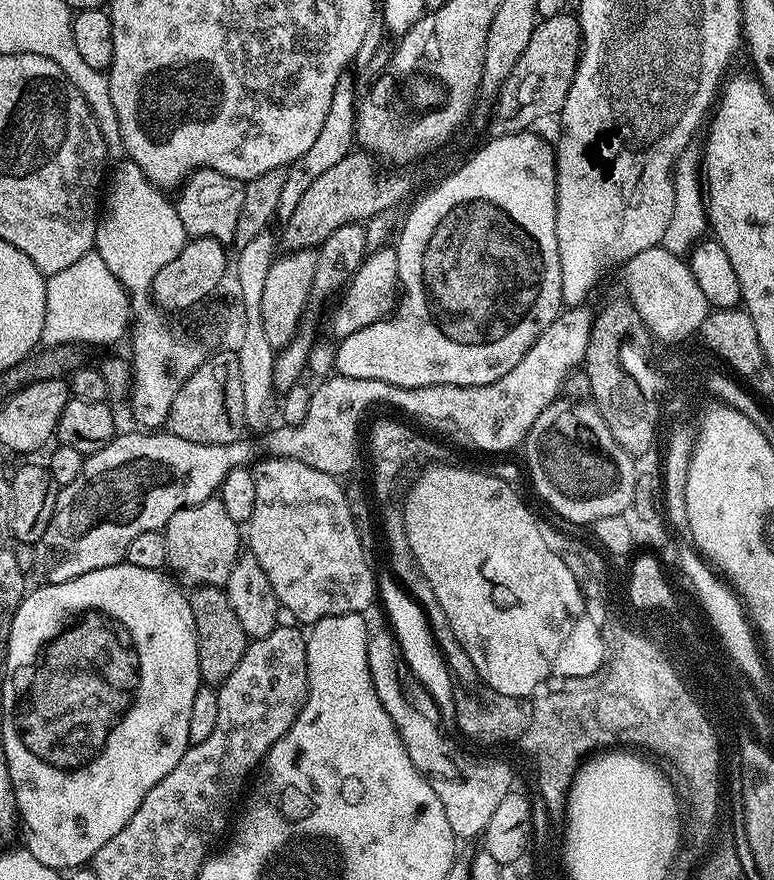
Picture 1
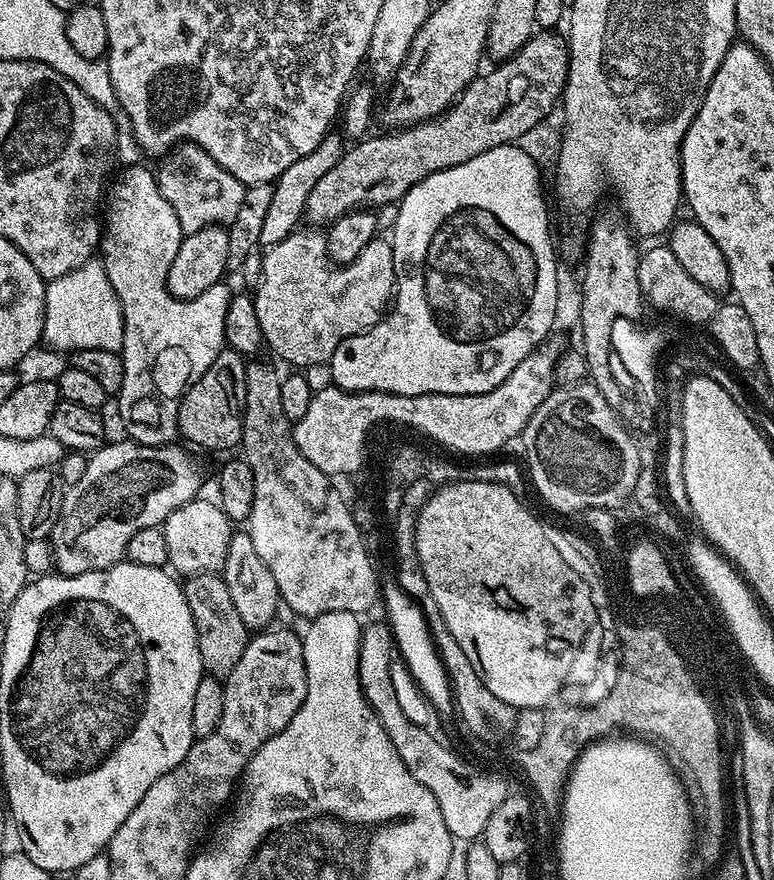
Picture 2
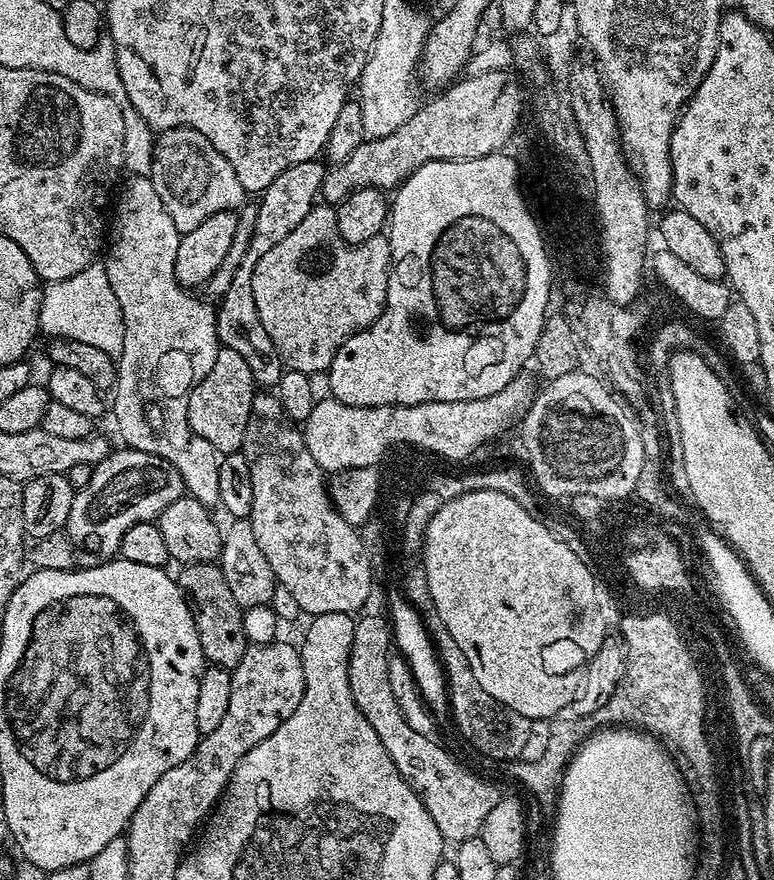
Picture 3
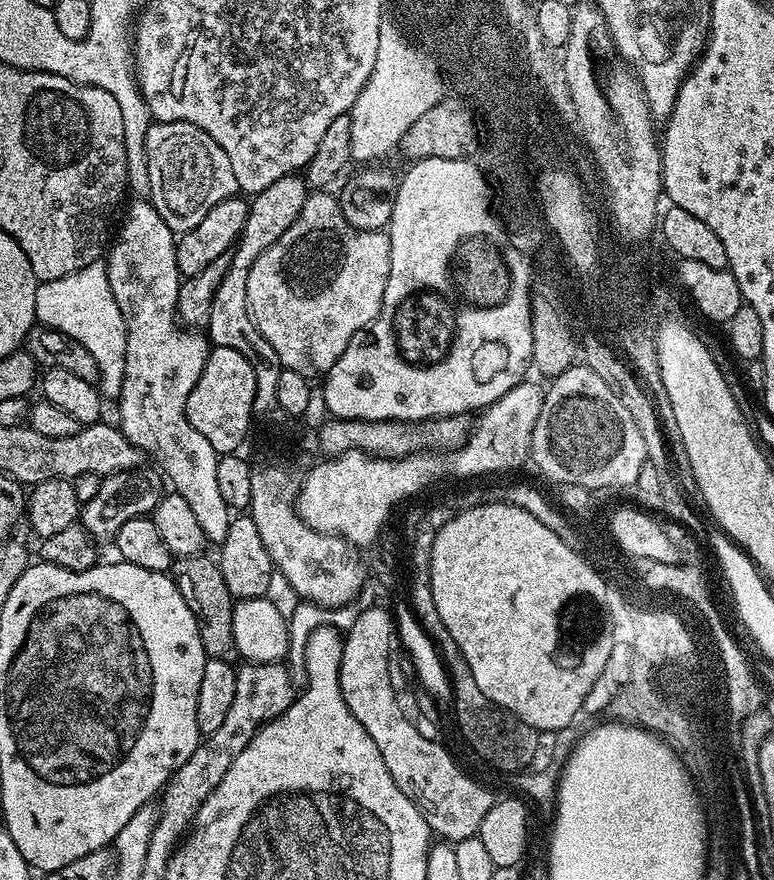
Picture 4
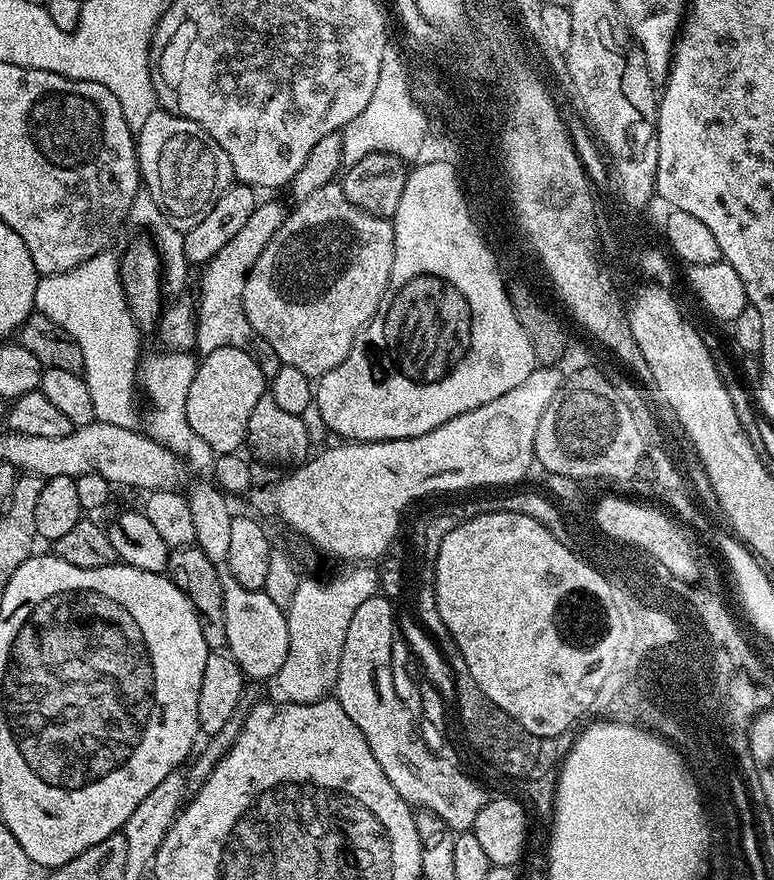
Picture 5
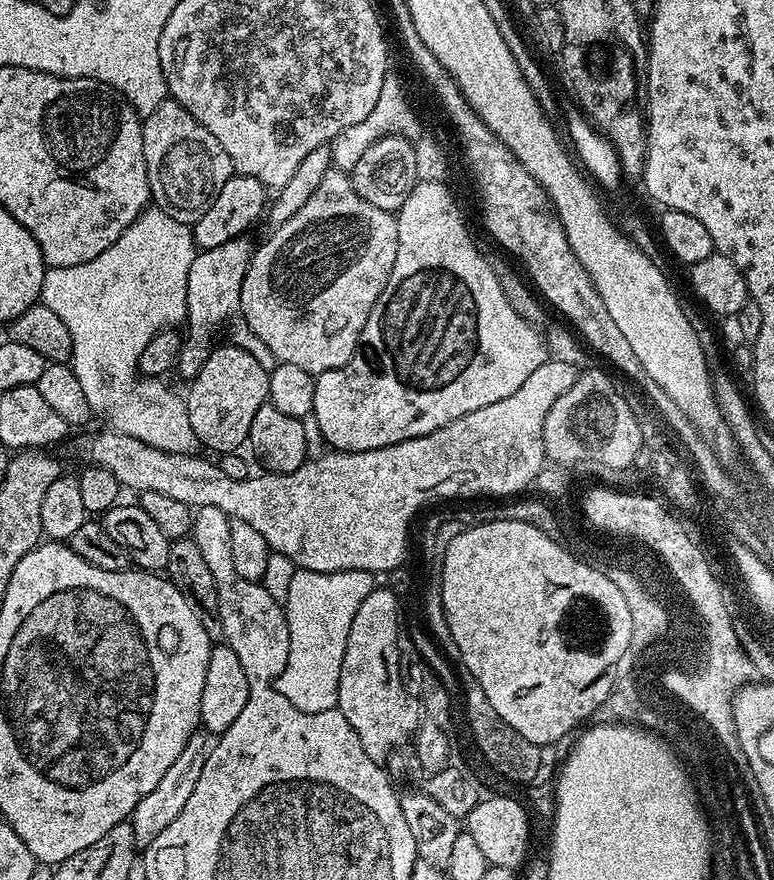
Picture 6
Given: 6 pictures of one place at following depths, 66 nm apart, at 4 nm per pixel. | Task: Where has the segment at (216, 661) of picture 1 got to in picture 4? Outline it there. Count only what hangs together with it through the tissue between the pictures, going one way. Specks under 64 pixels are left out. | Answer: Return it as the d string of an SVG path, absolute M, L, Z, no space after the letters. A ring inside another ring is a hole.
M208 554L198 556L178 556L172 561L170 575L176 589L182 594L186 606L196 619L198 638L202 638L204 654L210 660L237 659L238 653L234 644L234 610L236 605L230 590L226 590L226 578L222 578L222 570L215 559Z

